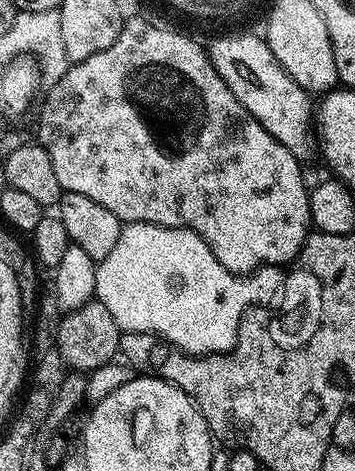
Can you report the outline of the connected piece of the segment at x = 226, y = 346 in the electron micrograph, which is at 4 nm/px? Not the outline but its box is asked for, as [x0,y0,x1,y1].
[95,222,275,356]

